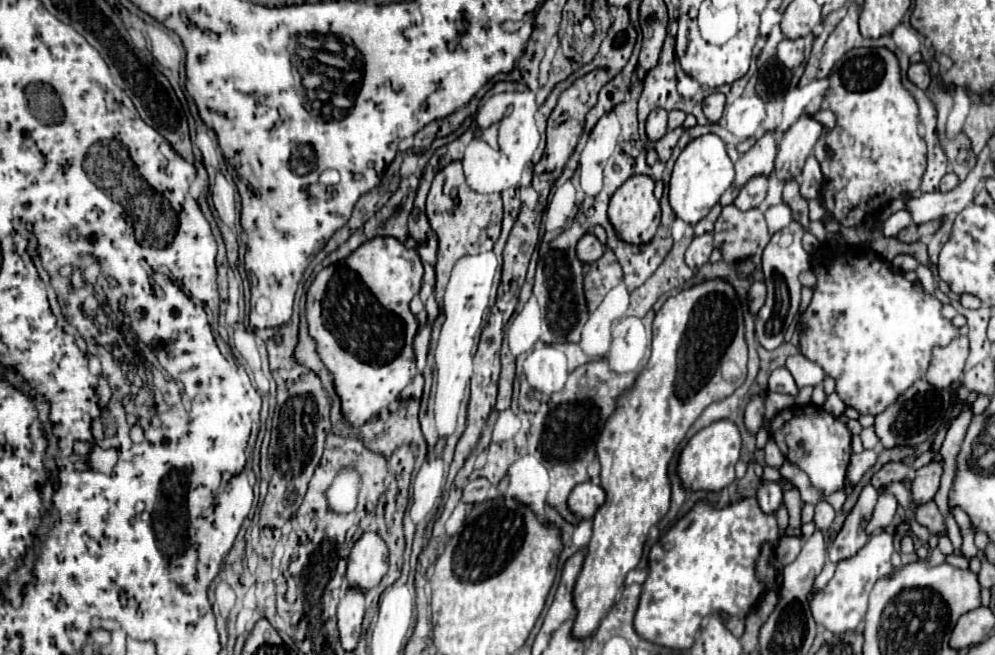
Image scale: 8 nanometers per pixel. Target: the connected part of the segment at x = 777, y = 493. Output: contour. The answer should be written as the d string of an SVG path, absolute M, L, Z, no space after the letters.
M761 479L759 487L757 487L757 501L759 501L761 509L765 509L765 513L775 513L783 501L781 487L773 481Z

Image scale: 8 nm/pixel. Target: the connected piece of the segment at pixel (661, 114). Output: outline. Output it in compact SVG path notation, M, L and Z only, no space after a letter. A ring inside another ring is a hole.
M653 109L649 113L649 119L647 119L647 137L651 141L657 141L661 139L665 133L667 133L667 111L665 109Z

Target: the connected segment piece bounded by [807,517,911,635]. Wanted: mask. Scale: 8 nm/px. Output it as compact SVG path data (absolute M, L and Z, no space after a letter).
M905 517L893 533L889 531L881 531L877 535L873 535L869 539L869 543L865 545L865 549L861 549L861 553L857 553L857 557L851 557L849 561L841 561L837 565L837 571L833 575L833 579L819 591L811 591L807 595L811 613L817 621L817 625L823 625L825 629L829 629L835 635L845 635L857 629L857 625L863 621L865 611L867 611L867 599L869 593L873 589L873 585L883 579L883 577L891 577L895 573L895 567L891 565L891 555L895 551L895 543L903 537L909 535L911 523Z

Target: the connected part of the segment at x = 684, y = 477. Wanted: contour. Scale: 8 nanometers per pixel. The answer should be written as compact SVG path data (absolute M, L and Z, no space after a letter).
M729 419L715 421L707 427L703 427L693 439L685 445L685 449L679 455L679 467L677 473L685 487L691 489L703 489L703 491L721 491L735 479L735 463L741 455L741 433L735 423Z

